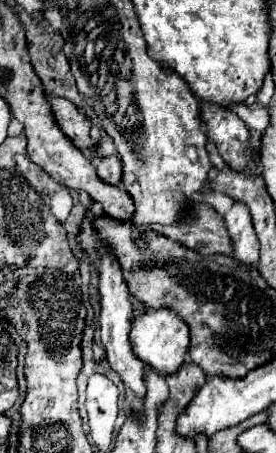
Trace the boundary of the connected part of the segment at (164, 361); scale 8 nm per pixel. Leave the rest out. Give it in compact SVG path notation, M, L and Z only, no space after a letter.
M160 307L160 309L146 309L144 313L136 313L132 317L130 341L134 345L134 355L138 359L150 363L156 371L168 375L172 371L178 371L180 365L184 363L190 335L188 335L188 325L178 317L176 311Z

